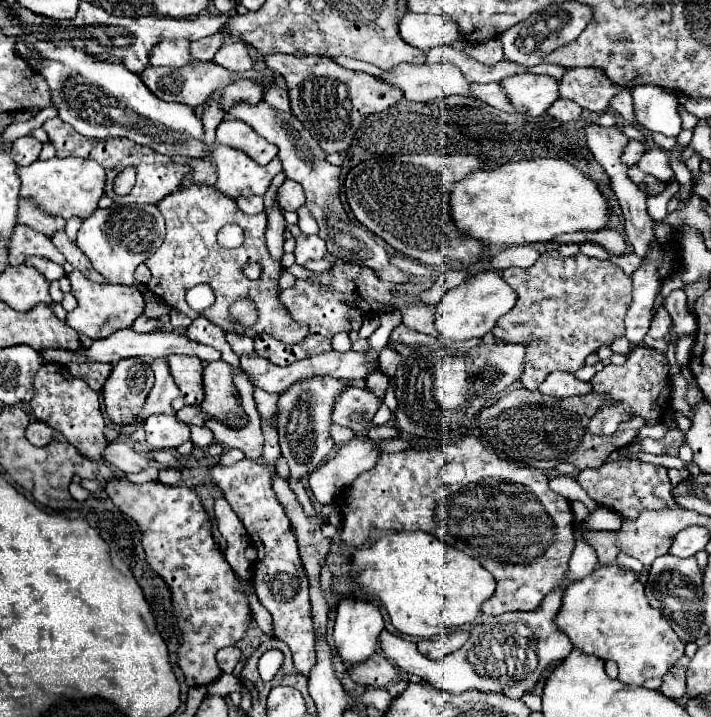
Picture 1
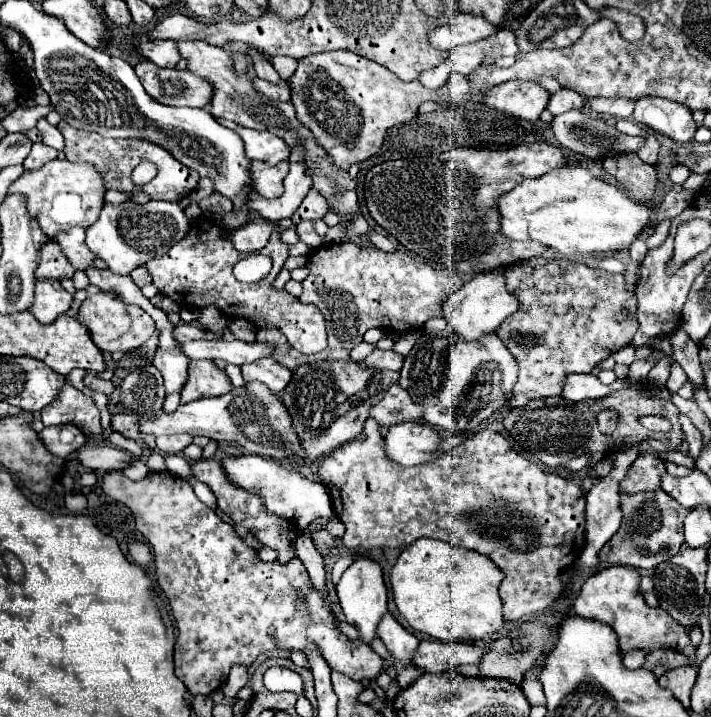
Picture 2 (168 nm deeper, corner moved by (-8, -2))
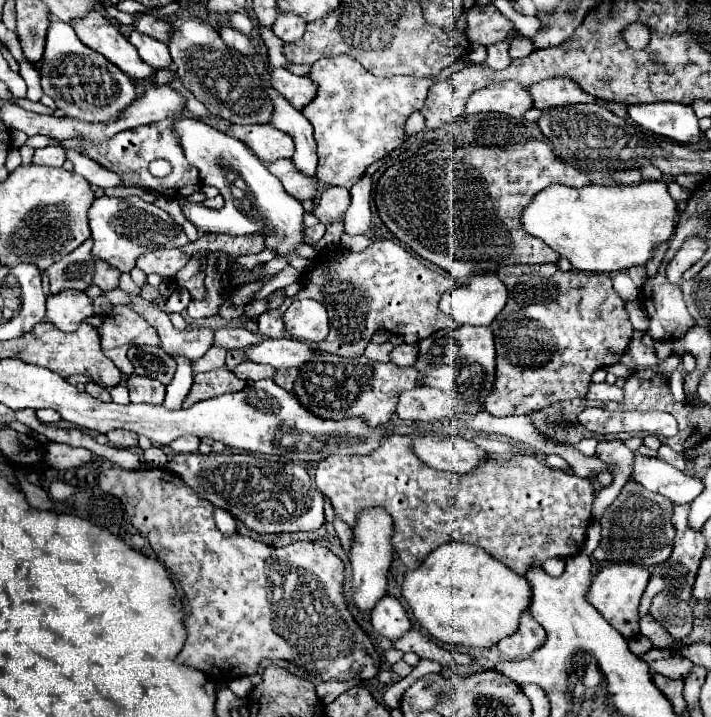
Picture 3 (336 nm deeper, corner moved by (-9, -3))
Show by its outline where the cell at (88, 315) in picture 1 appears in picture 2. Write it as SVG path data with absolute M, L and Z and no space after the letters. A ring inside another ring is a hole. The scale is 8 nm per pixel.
M98 292L98 294L90 296L80 306L78 322L82 322L90 330L90 336L92 336L94 344L102 352L130 352L134 348L140 348L148 342L148 338L156 330L152 318L148 318L148 314L142 308L128 306L128 304L124 304L122 300L118 300L116 296L112 296L108 292Z

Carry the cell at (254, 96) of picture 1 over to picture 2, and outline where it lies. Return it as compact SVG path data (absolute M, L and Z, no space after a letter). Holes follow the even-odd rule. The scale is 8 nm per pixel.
M254 78L252 82L254 82L254 88L260 90L270 100L280 100L280 102L288 102L290 100L290 82L286 82L286 80L278 82L278 84L272 84L272 82Z

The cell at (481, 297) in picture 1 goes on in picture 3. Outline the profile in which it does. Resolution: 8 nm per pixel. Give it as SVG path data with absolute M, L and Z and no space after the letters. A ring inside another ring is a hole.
M477 275L467 285L447 291L439 307L457 325L491 325L507 305L507 289L497 275Z

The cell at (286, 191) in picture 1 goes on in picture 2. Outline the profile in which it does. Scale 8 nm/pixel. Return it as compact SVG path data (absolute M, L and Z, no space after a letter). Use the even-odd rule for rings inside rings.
M312 188L304 198L304 202L300 204L300 208L292 214L292 222L300 224L302 220L318 220L318 218L324 218L328 210L330 210L328 200L318 190Z

